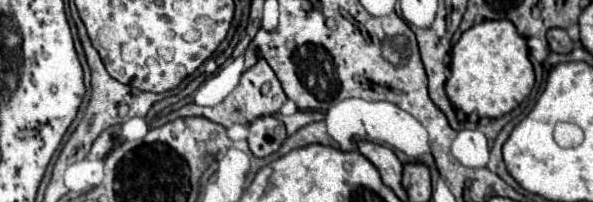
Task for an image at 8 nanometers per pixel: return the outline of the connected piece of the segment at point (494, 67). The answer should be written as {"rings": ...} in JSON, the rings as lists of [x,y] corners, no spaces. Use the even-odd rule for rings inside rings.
{"rings":[[[482,20],[468,28],[460,40],[452,48],[452,64],[450,64],[450,78],[446,80],[446,94],[452,106],[464,110],[466,114],[478,112],[480,116],[498,118],[514,110],[532,90],[534,86],[534,68],[530,62],[530,50],[526,38],[510,24],[510,20]]]}

